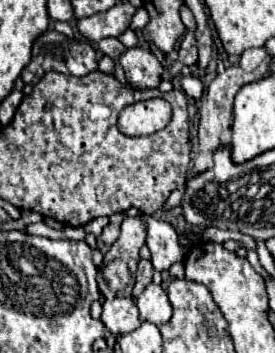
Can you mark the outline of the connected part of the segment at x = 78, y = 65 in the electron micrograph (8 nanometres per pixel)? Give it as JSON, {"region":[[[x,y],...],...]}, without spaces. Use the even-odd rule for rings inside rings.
{"region":[[[45,30],[33,42],[33,58],[23,68],[21,80],[25,84],[37,84],[49,70],[67,76],[87,76],[97,70],[93,44],[71,40],[57,30]]]}

